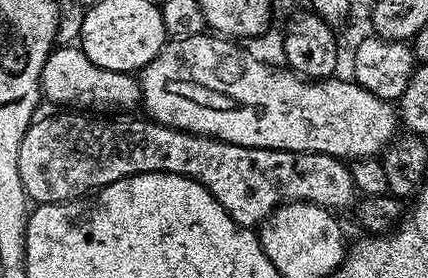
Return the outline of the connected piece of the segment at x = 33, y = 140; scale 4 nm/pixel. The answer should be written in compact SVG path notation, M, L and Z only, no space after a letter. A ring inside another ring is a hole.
M97 113L57 114L61 115L34 118L19 145L19 181L23 181L25 194L37 205L80 201L123 177L143 173L175 173L199 181L240 227L256 228L282 203L314 203L328 207L334 213L341 213L344 207L352 208L355 203L355 188L348 166L334 155L244 147L222 139L210 139L207 135L180 131L148 117L133 119L137 117L129 113L116 117L102 117Z

